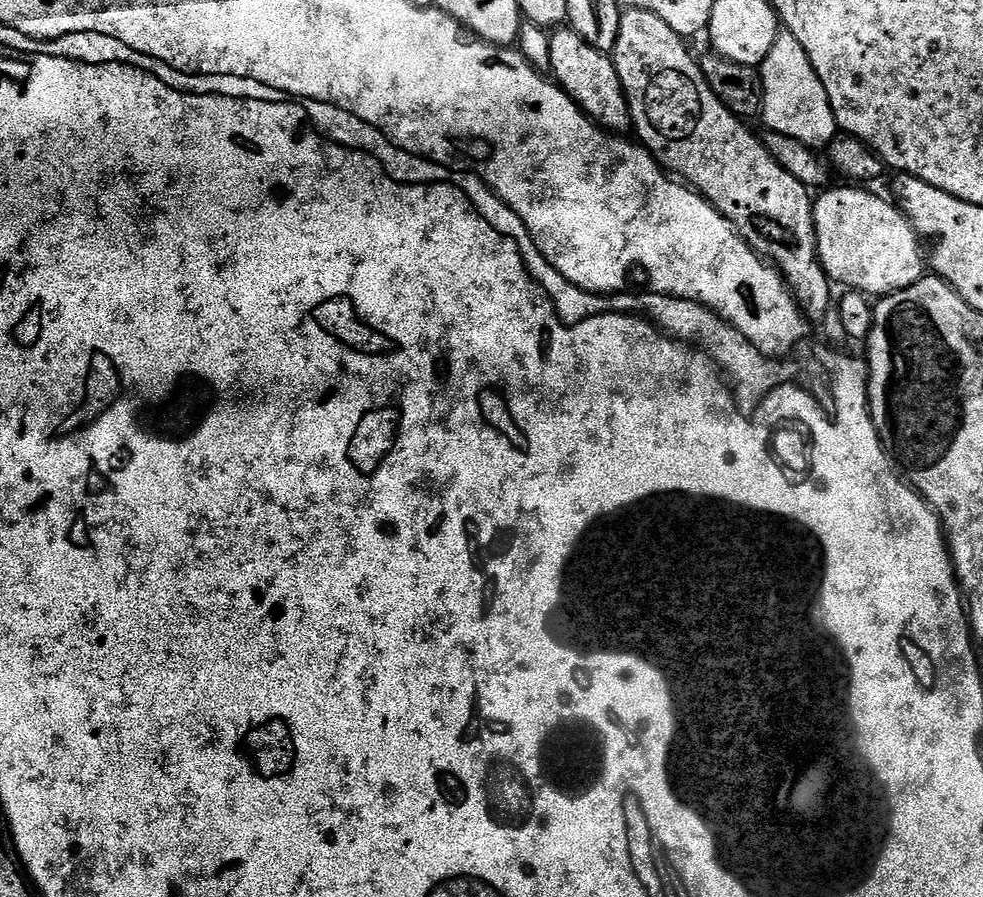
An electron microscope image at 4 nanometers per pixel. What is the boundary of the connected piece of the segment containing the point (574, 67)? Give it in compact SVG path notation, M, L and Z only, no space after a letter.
M561 26L551 33L550 72L555 83L578 105L580 111L601 128L613 134L624 134L632 128L628 100L622 91L622 82L611 55L590 46L573 28Z

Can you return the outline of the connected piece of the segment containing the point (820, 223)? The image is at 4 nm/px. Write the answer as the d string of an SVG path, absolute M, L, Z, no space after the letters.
M844 186L848 188L832 188L821 191L815 197L812 206L812 222L814 230L816 231L816 253L820 256L820 264L824 267L824 273L828 275L829 281L835 282L837 285L845 284L843 287L848 290L855 290L864 293L869 298L879 298L882 296L889 296L891 292L901 292L916 284L926 272L926 260L920 257L920 244L915 232L912 230L911 222L904 217L904 213L900 211L899 207L891 199L883 200L880 196L875 196L874 193L868 192L872 190L865 190L860 186Z

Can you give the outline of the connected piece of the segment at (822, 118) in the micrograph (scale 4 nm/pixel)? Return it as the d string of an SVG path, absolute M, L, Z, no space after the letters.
M781 31L776 37L768 57L759 69L760 78L764 85L764 103L762 105L762 120L768 123L767 127L778 134L786 134L790 138L798 138L798 142L809 146L827 145L834 135L834 121L832 107L826 98L826 90L822 82L818 82L818 74L814 74L814 66L810 66L810 58L798 46L798 42L789 32Z

